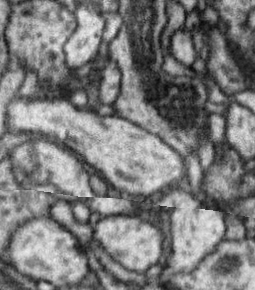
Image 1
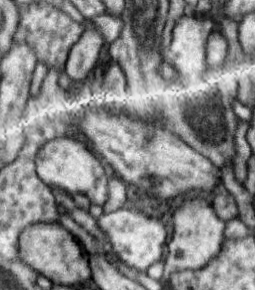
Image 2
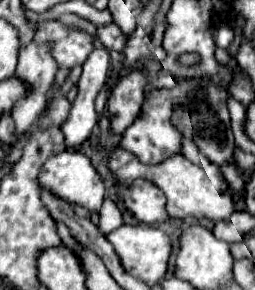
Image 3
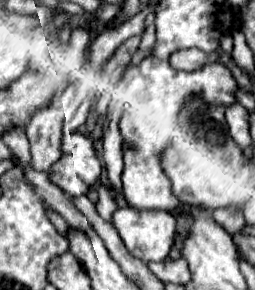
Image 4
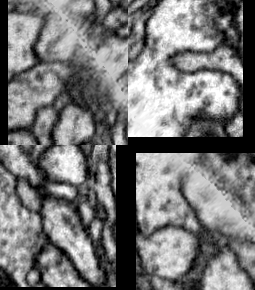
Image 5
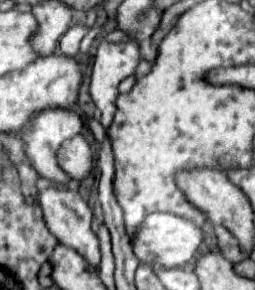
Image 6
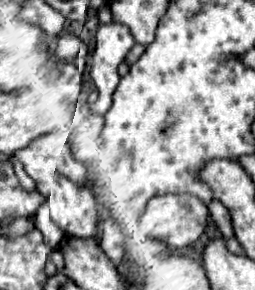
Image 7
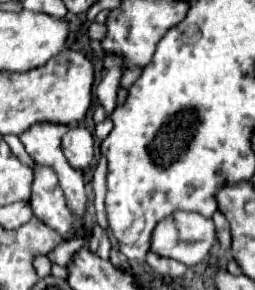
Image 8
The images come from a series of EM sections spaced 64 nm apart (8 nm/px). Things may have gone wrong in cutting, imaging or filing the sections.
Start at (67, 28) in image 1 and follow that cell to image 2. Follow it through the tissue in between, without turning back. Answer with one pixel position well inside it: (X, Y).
(52, 33)

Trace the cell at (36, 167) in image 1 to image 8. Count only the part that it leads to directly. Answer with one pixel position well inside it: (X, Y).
(78, 144)

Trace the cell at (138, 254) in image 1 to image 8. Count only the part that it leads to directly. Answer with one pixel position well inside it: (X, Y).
(187, 238)

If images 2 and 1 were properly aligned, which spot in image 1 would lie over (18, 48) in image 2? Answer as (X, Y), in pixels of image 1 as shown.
(15, 45)

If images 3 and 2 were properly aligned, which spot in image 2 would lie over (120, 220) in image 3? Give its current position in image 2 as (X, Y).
(121, 205)

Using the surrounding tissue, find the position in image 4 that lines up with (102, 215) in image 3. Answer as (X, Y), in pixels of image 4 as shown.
(99, 196)

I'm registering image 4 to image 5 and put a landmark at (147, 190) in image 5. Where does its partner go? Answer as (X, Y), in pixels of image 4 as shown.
(137, 171)

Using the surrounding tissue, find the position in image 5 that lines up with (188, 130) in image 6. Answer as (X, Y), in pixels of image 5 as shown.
(170, 117)

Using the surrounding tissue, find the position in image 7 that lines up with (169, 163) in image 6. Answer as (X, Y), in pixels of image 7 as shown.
(167, 144)

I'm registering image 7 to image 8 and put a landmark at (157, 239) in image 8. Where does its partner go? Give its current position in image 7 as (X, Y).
(154, 221)

